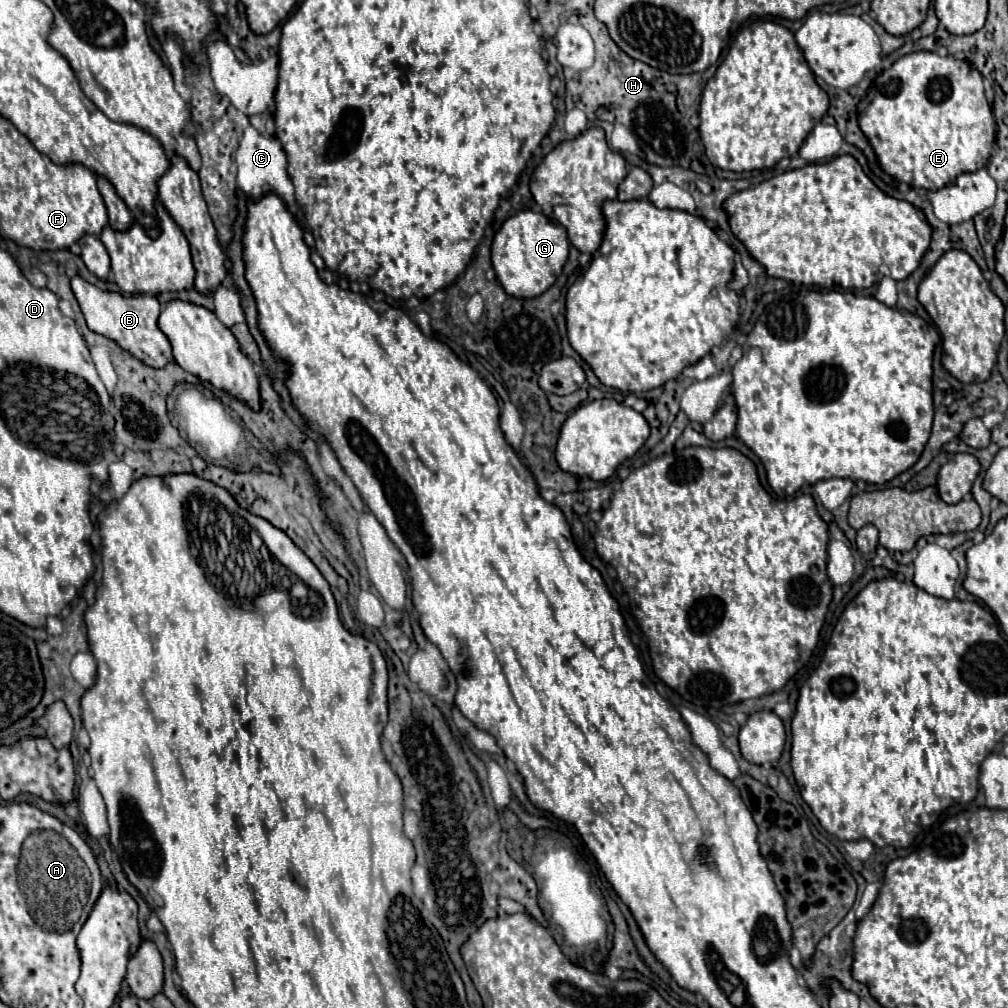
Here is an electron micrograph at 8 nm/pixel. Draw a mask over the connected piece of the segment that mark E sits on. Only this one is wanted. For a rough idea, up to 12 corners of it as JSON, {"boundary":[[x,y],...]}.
{"boundary":[[913,52],[859,104],[881,168],[939,190],[995,118],[965,60]]}

